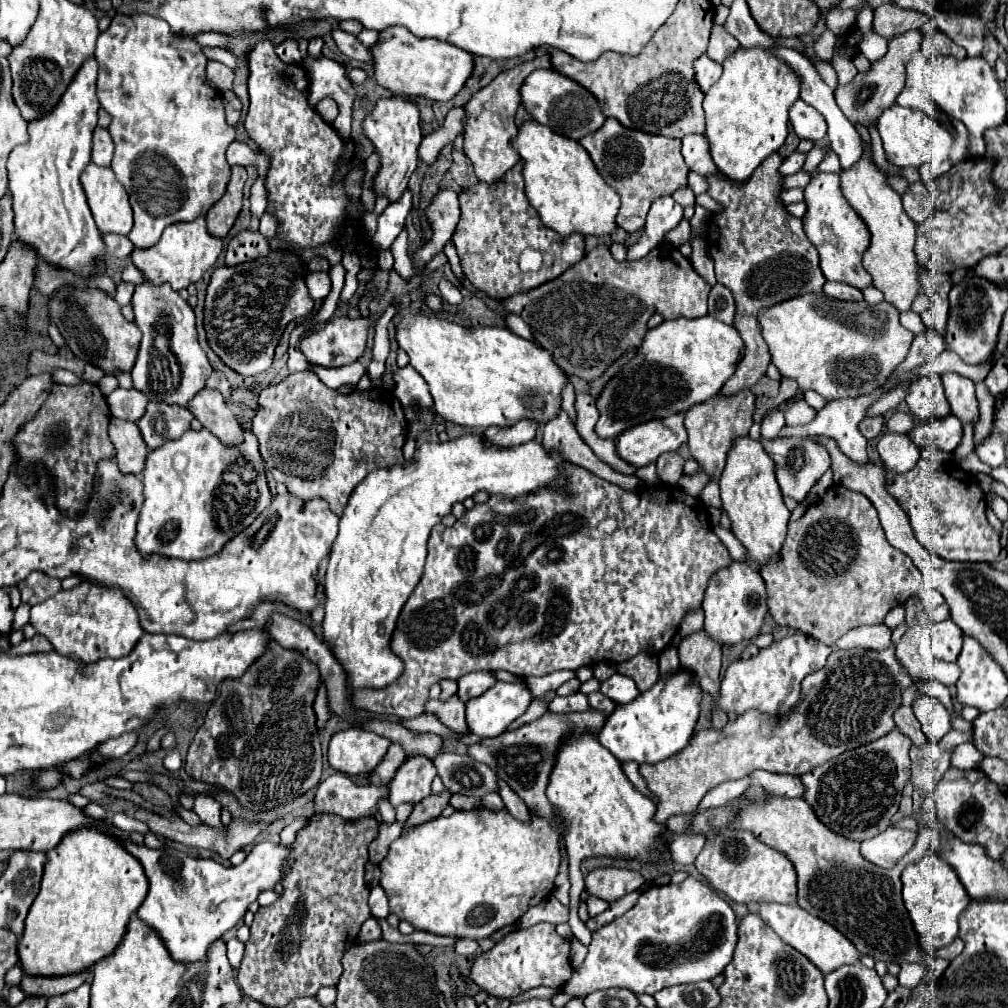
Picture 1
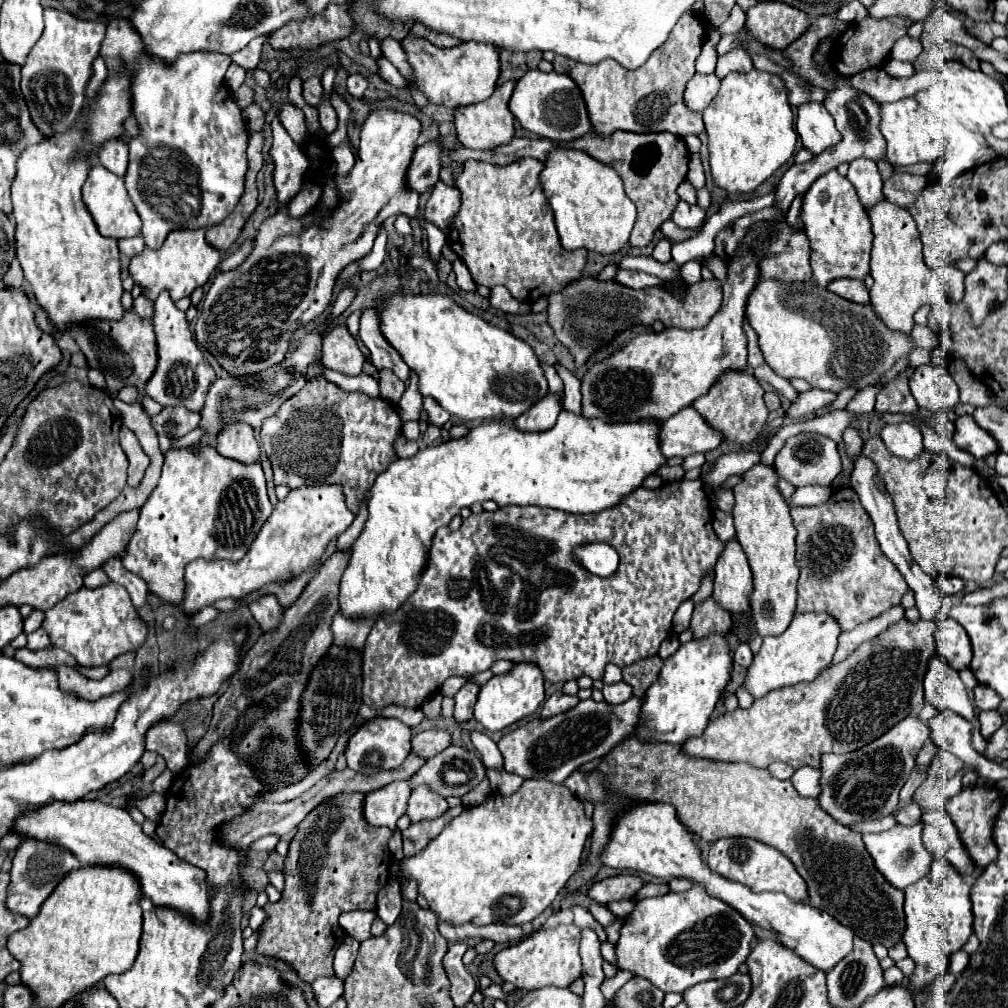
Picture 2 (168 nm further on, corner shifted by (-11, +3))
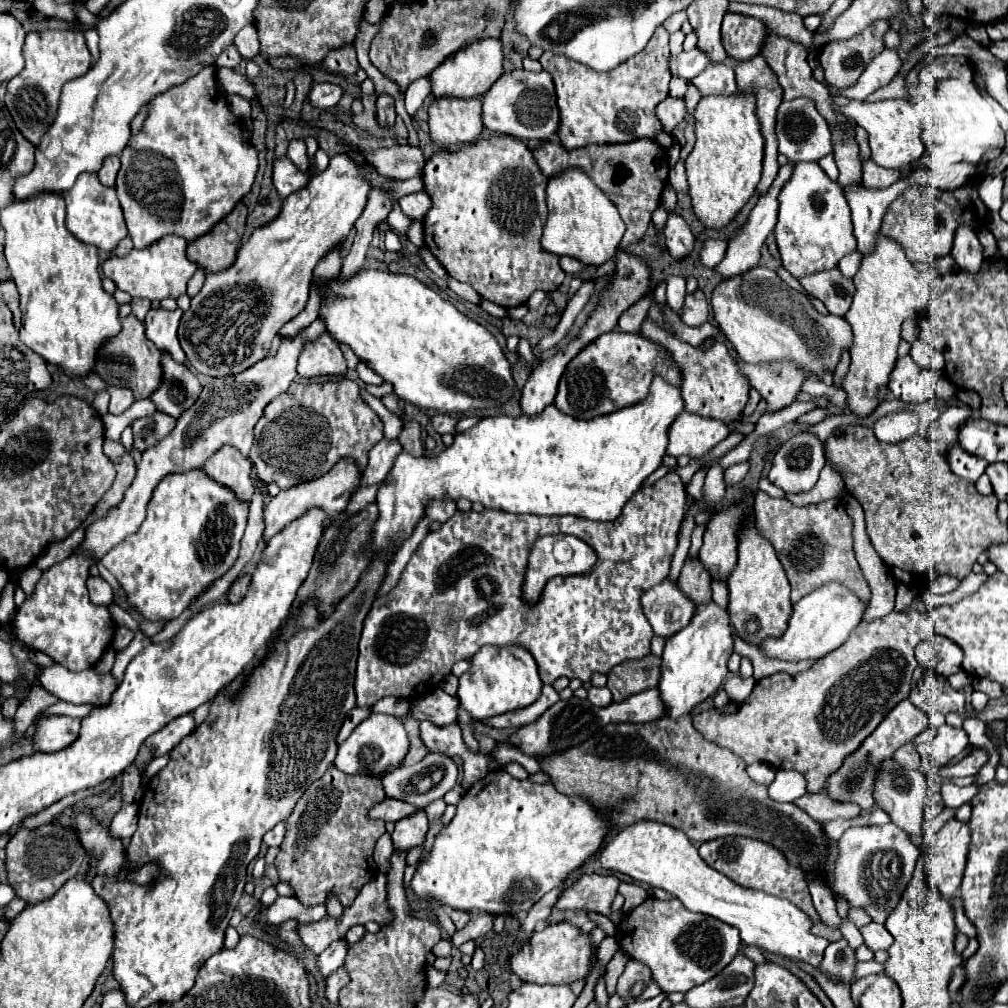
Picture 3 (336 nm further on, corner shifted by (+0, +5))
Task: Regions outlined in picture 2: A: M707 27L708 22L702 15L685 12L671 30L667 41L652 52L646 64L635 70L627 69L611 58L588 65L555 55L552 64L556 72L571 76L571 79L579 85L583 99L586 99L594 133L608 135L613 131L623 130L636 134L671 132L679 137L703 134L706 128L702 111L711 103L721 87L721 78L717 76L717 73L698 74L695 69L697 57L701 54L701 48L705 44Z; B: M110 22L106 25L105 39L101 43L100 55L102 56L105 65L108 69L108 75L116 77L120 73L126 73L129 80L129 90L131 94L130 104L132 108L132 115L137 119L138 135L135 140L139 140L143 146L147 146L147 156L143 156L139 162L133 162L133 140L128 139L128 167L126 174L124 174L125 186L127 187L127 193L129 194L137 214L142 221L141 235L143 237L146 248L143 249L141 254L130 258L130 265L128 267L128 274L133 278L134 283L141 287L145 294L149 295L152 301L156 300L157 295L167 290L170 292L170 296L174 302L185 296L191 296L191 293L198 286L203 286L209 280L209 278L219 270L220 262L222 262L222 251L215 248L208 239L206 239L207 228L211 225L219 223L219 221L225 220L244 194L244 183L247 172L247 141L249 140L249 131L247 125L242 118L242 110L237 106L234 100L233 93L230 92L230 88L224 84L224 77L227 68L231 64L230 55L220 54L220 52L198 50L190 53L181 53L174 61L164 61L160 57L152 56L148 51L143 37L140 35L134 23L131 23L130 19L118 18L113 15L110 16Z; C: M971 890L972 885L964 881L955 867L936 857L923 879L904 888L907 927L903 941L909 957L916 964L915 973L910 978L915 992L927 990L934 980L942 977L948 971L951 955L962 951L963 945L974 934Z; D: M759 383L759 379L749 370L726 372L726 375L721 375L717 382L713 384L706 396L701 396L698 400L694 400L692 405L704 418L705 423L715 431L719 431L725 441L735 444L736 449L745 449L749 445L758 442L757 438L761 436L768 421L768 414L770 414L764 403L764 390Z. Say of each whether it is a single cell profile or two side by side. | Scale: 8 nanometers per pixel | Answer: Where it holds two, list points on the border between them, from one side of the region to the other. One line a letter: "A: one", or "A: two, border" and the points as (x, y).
A: two, border (695, 72), (685, 84), (683, 100), (689, 108), (701, 112)
B: two, border (206, 229), (204, 227), (173, 229), (158, 247), (146, 247)
C: one
D: one

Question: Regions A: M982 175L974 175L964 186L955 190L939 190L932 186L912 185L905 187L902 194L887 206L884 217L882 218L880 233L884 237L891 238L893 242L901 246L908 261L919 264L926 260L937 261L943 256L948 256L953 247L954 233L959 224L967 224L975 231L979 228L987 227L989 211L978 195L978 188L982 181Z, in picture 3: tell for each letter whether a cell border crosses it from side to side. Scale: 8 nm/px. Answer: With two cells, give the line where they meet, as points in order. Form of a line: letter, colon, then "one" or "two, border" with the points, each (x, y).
A: one

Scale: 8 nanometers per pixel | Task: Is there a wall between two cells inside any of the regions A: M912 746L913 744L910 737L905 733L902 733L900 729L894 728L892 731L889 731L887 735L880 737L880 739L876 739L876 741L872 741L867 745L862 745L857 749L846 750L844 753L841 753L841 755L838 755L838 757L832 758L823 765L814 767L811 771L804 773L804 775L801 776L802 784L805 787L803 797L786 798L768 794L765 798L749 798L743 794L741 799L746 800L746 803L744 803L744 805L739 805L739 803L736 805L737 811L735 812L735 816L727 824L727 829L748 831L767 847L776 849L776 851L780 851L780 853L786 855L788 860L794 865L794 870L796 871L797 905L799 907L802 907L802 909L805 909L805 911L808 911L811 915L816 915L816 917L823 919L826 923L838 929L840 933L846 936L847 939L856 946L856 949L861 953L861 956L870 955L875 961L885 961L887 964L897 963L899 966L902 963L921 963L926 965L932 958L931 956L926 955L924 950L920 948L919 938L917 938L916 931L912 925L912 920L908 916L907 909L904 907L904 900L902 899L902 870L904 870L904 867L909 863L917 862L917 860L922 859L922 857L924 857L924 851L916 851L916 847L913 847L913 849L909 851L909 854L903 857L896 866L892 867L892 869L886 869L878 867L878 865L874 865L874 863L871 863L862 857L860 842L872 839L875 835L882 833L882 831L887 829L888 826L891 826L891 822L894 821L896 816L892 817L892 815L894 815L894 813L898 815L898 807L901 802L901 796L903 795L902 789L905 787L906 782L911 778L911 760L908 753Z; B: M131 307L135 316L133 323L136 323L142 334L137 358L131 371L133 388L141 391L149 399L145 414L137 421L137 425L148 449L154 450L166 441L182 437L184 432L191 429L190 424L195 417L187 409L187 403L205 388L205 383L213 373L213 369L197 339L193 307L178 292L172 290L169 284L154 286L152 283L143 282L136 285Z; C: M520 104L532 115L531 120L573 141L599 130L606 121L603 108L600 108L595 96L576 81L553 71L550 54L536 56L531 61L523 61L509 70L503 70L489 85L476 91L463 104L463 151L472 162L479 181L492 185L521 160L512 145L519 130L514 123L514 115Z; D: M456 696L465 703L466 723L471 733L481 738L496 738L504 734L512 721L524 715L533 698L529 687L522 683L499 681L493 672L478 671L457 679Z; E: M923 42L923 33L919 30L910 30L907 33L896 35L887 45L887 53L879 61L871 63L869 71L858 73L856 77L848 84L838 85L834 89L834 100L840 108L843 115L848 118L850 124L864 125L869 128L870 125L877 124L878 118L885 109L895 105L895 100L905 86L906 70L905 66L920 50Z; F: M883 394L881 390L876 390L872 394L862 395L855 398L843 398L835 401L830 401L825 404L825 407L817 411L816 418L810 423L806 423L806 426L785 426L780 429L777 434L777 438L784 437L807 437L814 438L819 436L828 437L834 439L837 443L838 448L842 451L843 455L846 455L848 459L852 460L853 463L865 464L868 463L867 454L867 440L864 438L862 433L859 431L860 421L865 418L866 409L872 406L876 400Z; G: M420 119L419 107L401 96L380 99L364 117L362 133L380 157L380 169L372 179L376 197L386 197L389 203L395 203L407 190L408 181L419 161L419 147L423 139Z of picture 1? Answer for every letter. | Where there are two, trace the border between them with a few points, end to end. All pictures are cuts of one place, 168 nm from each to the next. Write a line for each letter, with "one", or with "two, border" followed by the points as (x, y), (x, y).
A: two, border (803, 797), (812, 807), (814, 814), (822, 822), (837, 834), (859, 842)
B: two, border (149, 401), (158, 400), (186, 408)
C: two, border (550, 68), (537, 68), (521, 83), (519, 87), (521, 103)
D: two, border (497, 680), (484, 692), (470, 698), (465, 703)
E: one
F: one
G: one

